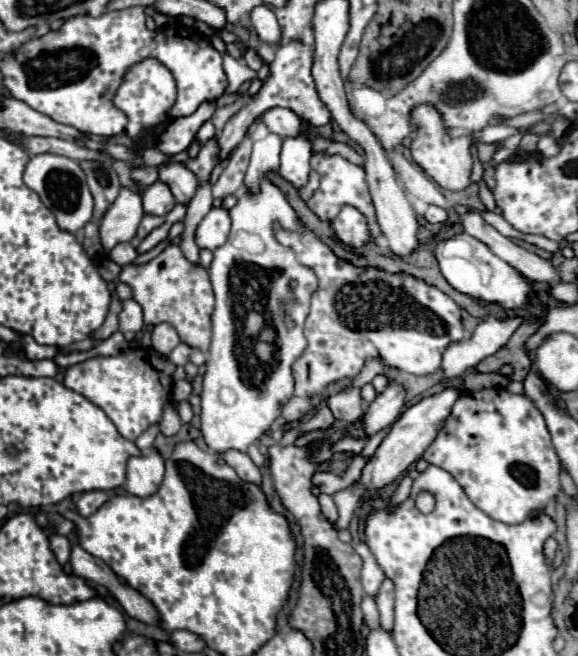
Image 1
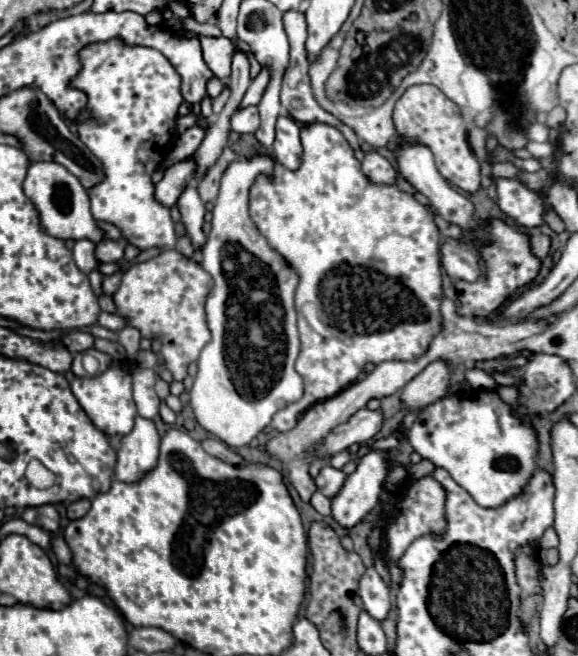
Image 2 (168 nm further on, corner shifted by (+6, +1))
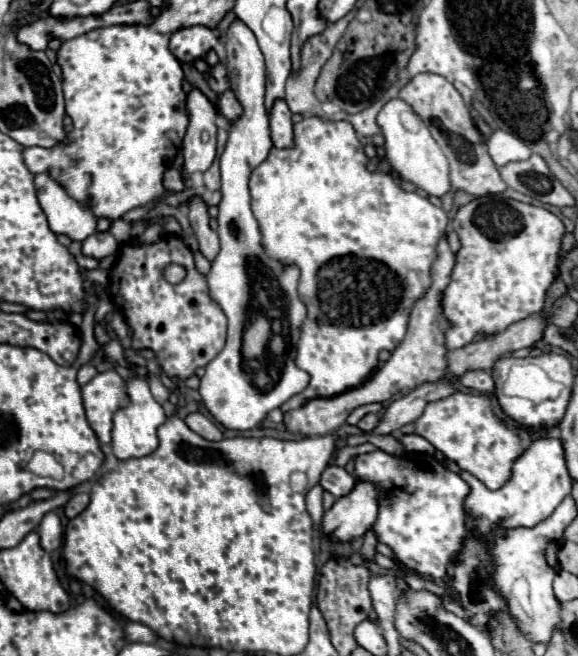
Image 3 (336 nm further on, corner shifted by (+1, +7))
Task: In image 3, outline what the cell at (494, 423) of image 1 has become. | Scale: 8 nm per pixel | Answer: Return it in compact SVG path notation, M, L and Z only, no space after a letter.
M455 392L447 398L429 402L423 414L415 420L415 434L429 440L441 450L447 460L457 462L465 472L471 472L487 488L497 490L511 476L511 466L521 456L523 446L515 430L507 428L493 412L489 396L473 396Z

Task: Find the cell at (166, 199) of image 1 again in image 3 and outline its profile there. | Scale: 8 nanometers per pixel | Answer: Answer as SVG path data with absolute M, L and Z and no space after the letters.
M193 88L187 94L185 110L189 116L189 126L187 134L183 140L183 178L191 176L193 172L205 172L213 160L215 160L215 144L217 144L217 110L215 106L207 100L207 96Z

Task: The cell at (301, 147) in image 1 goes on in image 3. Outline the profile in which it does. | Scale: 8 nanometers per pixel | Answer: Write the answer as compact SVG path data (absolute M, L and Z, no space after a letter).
M285 100L273 102L273 108L269 112L269 128L271 128L271 140L275 148L293 146L293 120Z

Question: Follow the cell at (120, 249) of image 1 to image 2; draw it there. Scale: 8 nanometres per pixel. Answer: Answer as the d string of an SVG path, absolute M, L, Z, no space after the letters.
M102 240L96 246L98 262L118 262L124 256L124 248L128 242L124 240Z

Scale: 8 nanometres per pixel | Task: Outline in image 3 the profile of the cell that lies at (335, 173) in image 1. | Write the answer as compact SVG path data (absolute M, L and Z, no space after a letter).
M311 116L311 118L303 118L301 122L297 122L293 126L293 146L291 148L273 148L267 156L267 160L257 166L249 178L249 190L251 190L251 210L259 222L259 230L261 230L261 244L263 244L263 250L267 252L269 258L273 260L279 260L281 264L295 264L299 270L301 270L301 276L299 276L299 298L301 302L307 306L307 318L303 320L301 324L301 336L299 336L299 342L297 342L297 356L295 356L295 364L305 370L311 380L309 380L309 386L291 396L281 408L283 412L287 410L295 410L299 408L301 404L305 404L305 400L311 400L311 398L329 398L329 396L335 396L335 394L341 394L341 392L347 392L351 388L357 388L361 386L373 372L375 368L379 366L379 352L381 350L389 350L393 352L405 338L405 332L407 332L407 322L409 322L409 310L413 308L413 300L409 298L409 294L405 294L405 278L411 270L415 270L415 274L419 276L421 280L421 292L429 288L431 280L429 280L429 268L433 264L433 256L435 256L435 248L437 248L437 240L445 234L445 228L449 224L449 216L447 212L443 212L439 206L431 204L427 198L423 198L421 194L417 192L405 192L399 188L397 180L393 174L389 172L371 172L367 168L367 156L363 152L363 146L353 130L353 126L349 122L333 122L333 120L323 120L323 118L317 118L317 116Z

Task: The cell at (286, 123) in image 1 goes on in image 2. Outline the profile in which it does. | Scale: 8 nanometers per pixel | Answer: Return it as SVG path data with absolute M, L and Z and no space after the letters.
M248 106L244 110L236 110L232 116L232 130L238 134L256 132L260 126L260 114L256 106Z

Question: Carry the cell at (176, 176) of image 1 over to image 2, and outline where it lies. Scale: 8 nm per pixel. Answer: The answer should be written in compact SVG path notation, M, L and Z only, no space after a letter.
M190 184L184 188L184 192L180 194L178 202L176 202L180 214L182 214L182 224L186 226L188 234L192 234L192 242L196 248L202 248L202 244L206 242L206 236L202 232L202 224L204 224L204 202L198 196L198 190Z

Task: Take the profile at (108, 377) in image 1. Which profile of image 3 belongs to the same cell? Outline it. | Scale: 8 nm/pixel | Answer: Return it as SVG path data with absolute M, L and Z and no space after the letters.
M107 370L97 374L87 386L81 388L87 422L99 444L111 444L111 416L117 408L127 404L123 386L125 380L115 370Z

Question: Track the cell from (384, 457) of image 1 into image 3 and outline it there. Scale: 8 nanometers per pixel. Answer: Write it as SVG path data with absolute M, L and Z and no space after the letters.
M357 482L351 494L337 498L323 514L321 532L333 542L363 538L377 520L377 508L377 488L369 482Z

